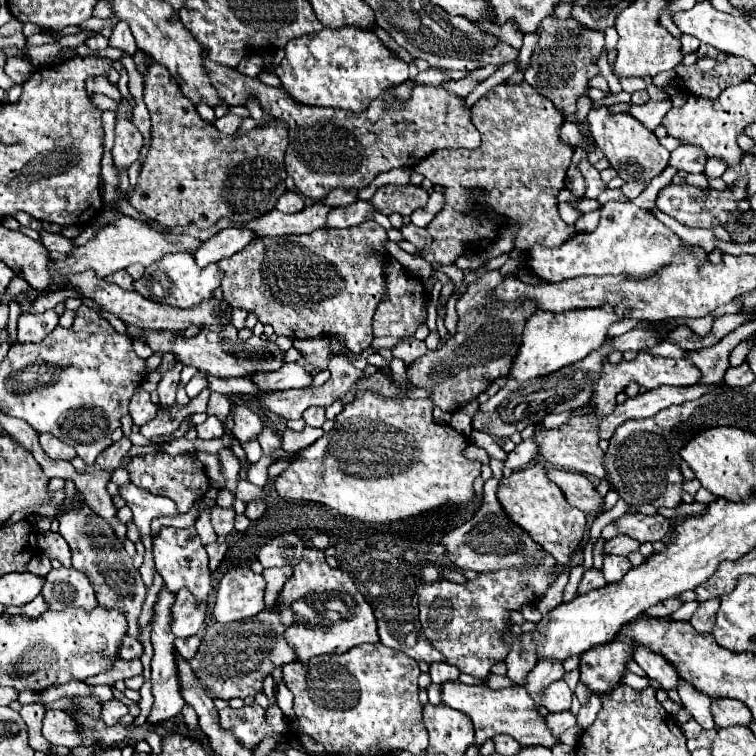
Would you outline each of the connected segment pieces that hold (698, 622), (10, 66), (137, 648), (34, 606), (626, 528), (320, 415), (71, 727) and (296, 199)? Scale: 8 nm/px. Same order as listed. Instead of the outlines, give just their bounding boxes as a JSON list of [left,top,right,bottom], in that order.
[[691,600,719,632],[5,58,35,84],[119,636,143,660],[19,596,47,618],[615,514,671,542],[303,408,325,426],[43,710,81,748],[277,192,305,214]]

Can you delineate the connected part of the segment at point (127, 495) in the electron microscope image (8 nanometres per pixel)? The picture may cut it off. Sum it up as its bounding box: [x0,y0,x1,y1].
[119,484,177,587]

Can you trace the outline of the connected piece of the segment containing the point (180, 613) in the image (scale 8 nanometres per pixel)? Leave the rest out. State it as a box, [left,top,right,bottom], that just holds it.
[173,588,207,638]

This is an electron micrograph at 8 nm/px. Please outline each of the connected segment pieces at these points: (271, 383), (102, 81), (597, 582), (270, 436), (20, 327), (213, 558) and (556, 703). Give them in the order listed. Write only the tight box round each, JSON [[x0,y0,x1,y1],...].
[[251,362,313,390],[87,76,121,102],[579,568,607,594],[259,426,281,454],[17,310,59,342],[207,542,227,570],[541,680,573,712]]

